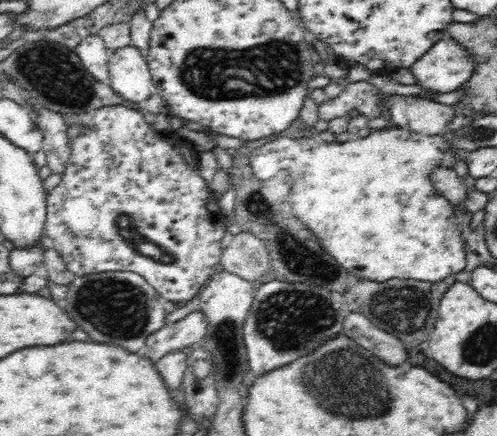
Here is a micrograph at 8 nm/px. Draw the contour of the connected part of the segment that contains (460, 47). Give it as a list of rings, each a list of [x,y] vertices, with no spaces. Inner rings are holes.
[[[448,36],[444,37],[431,46],[414,64],[411,66],[414,76],[418,78],[419,84],[434,89],[440,93],[449,93],[469,84],[470,80],[478,74],[480,70],[480,60],[476,53],[460,39]]]

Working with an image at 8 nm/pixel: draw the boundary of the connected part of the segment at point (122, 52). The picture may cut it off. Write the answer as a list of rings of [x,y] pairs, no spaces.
[[[131,42],[112,50],[111,53],[109,71],[112,82],[110,85],[116,89],[116,92],[129,101],[141,104],[158,94],[140,47]]]

